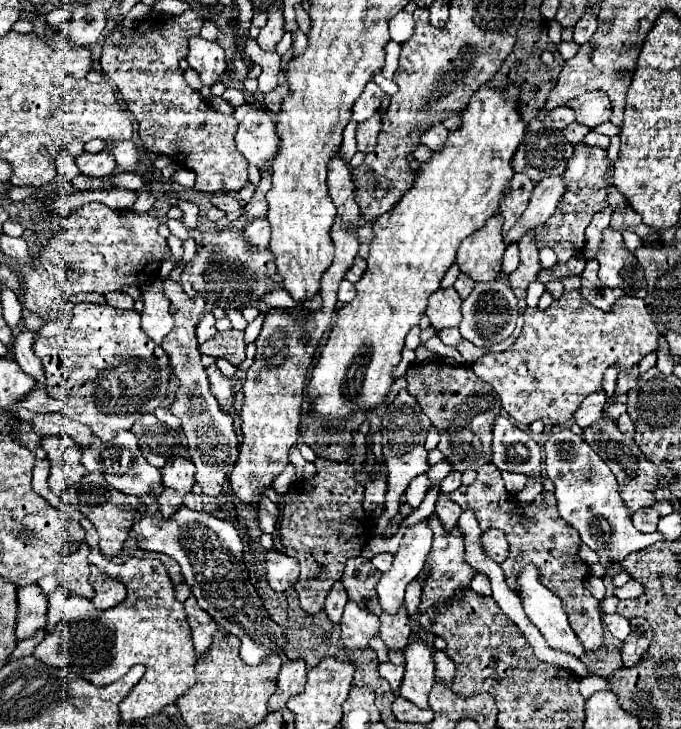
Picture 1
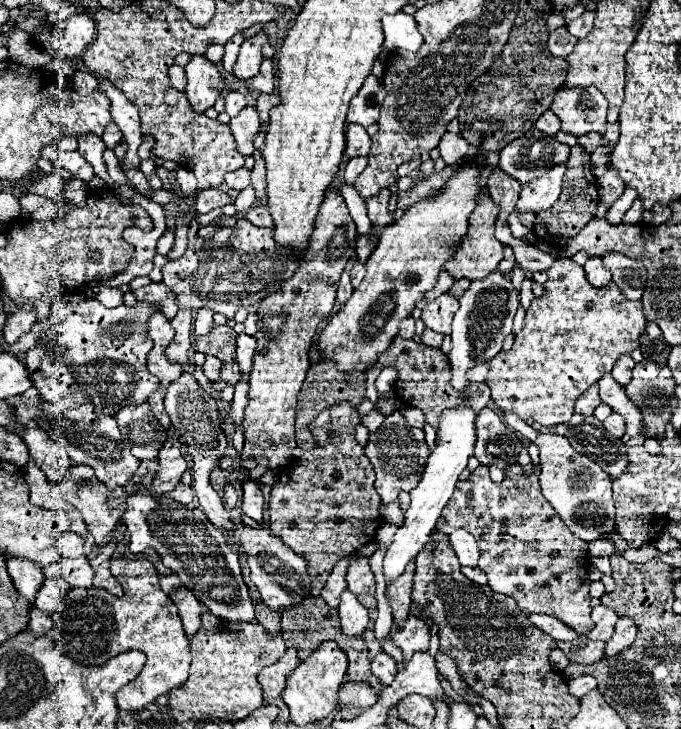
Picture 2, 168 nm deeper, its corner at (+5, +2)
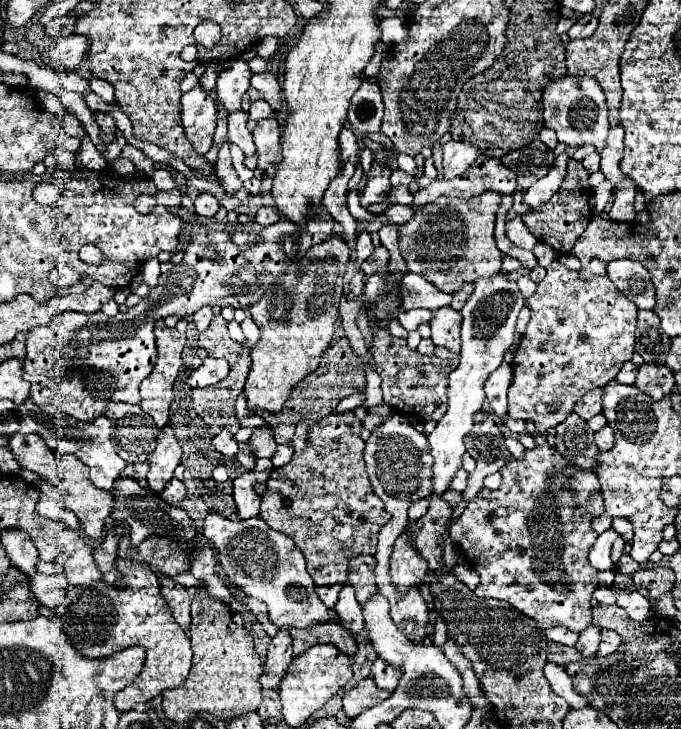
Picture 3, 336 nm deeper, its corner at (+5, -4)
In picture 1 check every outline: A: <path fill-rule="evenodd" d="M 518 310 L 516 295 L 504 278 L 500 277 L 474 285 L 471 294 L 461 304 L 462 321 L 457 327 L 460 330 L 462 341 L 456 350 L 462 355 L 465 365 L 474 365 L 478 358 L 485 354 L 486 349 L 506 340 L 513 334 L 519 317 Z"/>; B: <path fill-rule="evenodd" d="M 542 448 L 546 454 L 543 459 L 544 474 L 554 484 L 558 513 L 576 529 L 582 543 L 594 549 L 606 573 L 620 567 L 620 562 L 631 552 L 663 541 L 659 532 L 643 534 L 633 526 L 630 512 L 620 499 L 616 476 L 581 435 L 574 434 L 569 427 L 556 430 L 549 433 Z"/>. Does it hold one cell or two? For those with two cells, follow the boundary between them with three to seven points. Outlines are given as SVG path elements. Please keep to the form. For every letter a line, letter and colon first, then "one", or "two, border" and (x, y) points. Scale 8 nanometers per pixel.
A: two, border (462, 339), (465, 338), (474, 346), (481, 346), (485, 350)
B: one

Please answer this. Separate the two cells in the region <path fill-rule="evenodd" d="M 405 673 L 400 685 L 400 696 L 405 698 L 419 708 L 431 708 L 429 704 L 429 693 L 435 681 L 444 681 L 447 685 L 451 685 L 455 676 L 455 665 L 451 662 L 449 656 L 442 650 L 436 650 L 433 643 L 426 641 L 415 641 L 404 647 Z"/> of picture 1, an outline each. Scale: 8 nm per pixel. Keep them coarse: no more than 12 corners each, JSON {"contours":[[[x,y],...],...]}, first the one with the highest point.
{"contours":[[[433,643],[404,647],[400,696],[431,708],[435,686]],[[433,647],[435,681],[451,685],[455,665],[442,650]]]}

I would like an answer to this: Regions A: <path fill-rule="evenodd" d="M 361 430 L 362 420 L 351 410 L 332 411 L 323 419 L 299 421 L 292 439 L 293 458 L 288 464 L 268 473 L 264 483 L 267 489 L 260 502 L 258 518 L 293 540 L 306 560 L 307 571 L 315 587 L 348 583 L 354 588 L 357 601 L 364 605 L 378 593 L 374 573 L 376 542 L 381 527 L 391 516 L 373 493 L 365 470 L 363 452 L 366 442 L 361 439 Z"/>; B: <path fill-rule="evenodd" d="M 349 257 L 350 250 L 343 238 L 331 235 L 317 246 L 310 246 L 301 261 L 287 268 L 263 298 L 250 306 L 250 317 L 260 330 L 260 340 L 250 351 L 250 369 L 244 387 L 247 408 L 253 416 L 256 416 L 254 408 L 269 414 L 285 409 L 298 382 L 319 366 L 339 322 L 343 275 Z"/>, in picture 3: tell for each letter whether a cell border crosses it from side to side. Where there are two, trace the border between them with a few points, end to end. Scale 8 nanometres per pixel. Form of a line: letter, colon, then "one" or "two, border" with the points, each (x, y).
A: two, border (373, 555), (359, 554), (348, 562), (347, 582)
B: one

